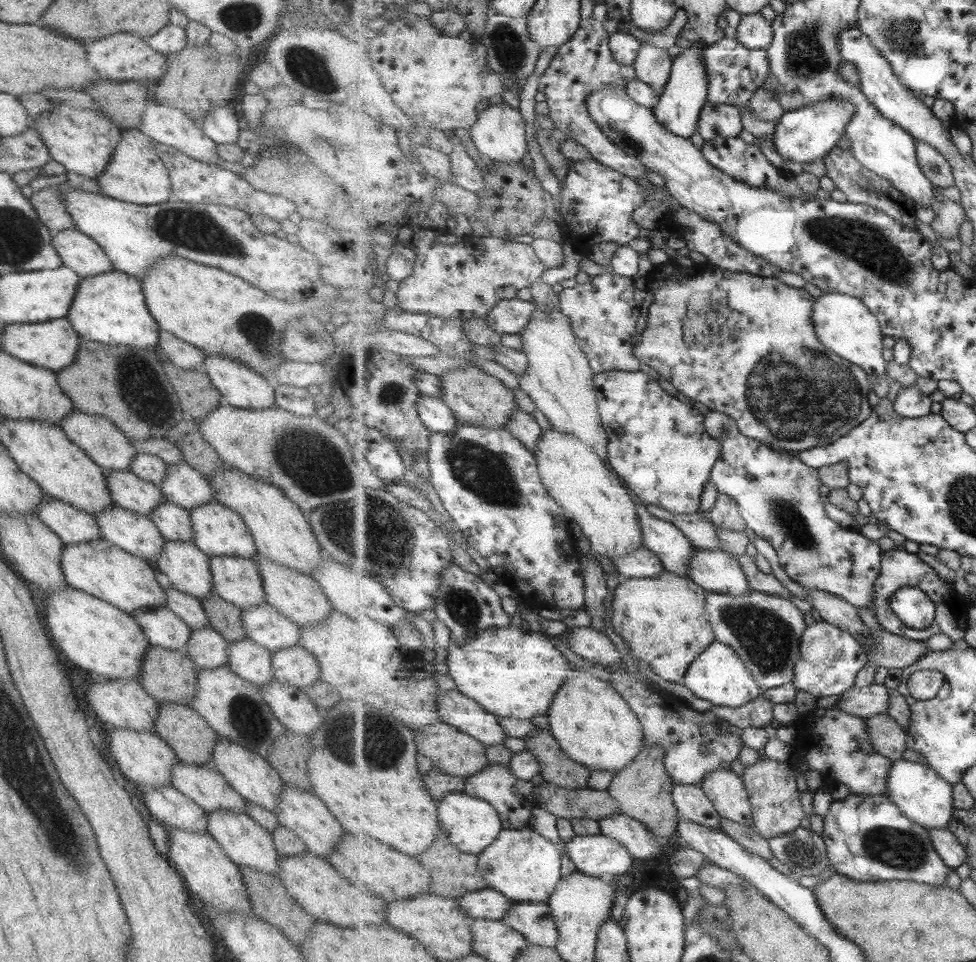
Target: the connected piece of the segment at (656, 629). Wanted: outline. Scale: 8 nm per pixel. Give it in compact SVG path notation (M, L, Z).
M665 571L656 578L620 579L608 605L614 631L623 638L631 654L649 664L663 679L683 683L689 666L717 637L706 609L709 592L691 579Z

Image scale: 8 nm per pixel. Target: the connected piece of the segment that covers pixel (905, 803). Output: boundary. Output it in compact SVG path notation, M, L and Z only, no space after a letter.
M905 759L893 761L893 768L887 780L887 789L889 798L913 822L925 826L926 829L947 829L949 826L953 812L956 810L953 785L941 777L931 765Z

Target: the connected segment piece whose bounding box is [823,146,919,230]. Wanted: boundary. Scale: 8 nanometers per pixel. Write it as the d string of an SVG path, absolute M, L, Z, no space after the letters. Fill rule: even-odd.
M835 146L825 156L823 162L825 163L825 175L835 183L838 190L845 194L847 202L877 207L879 210L886 211L888 215L896 218L897 221L902 222L903 225L909 225L911 229L919 230L914 222L917 219L915 216L917 204L913 202L913 199L907 197L903 191L894 188L891 182L888 182L885 178L865 169L850 149L842 150Z

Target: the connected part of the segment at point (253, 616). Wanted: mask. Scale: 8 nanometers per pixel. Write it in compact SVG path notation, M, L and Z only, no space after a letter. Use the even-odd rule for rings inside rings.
M266 602L241 609L240 617L246 638L270 654L297 645L299 627Z

